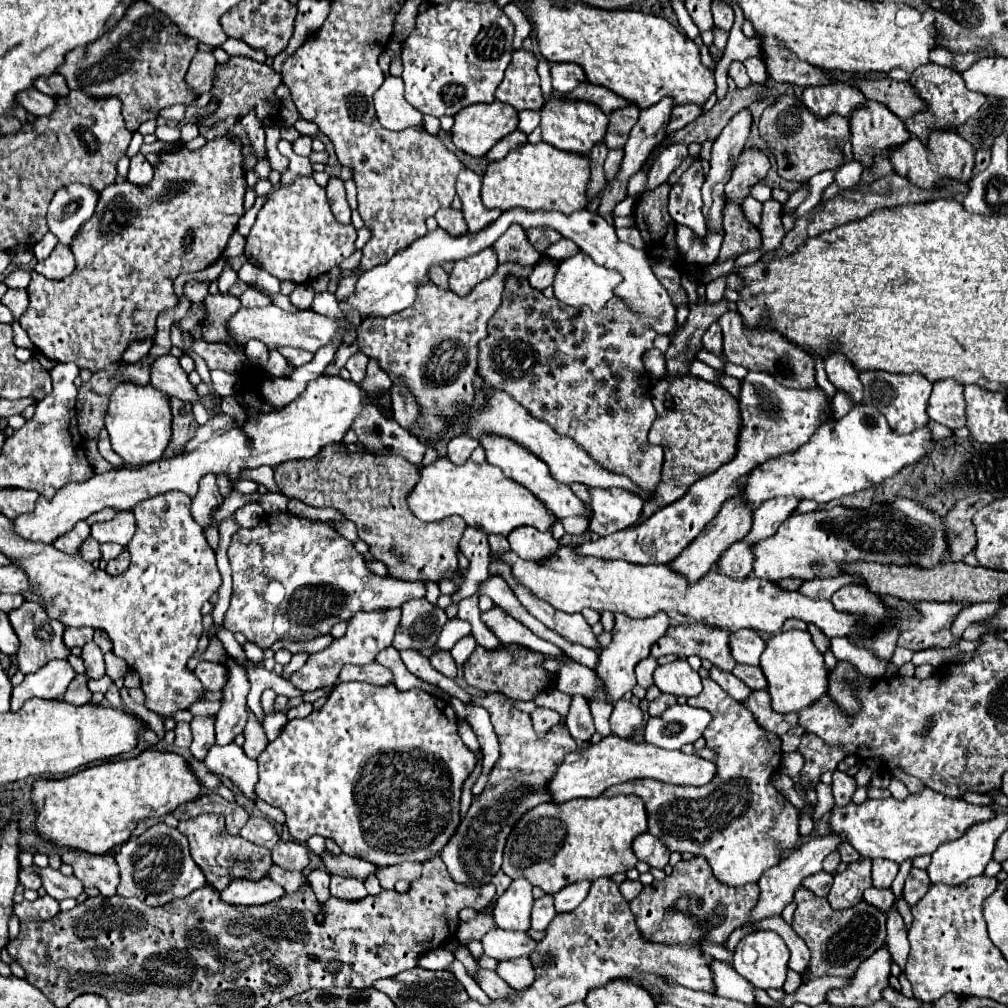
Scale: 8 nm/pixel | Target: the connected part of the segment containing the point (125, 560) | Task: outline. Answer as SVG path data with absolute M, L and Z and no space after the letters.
M124 549L116 559L108 561L106 571L108 571L110 575L118 575L118 573L122 573L122 571L128 567L128 563L130 563L130 555L128 555L128 549Z

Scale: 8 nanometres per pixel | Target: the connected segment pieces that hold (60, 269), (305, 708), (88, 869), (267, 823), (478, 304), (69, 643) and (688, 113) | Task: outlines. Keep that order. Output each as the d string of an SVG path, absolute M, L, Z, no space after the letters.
M56 245L54 251L50 253L48 259L38 261L36 263L36 271L48 279L64 279L74 271L74 255L70 251L70 247L64 245Z
M305 703L291 708L287 712L288 720L292 720L294 718L304 718L307 717L313 711L313 705L311 703Z
M68 849L64 851L62 861L72 865L74 875L84 883L84 887L96 887L104 897L116 895L120 873L112 855L106 855L106 859L92 859L88 853Z
M252 817L240 831L240 835L256 845L262 845L262 847L268 847L272 849L278 841L280 841L280 835L274 827L274 823L266 817Z
M512 263L498 265L496 273L466 297L458 297L452 291L444 291L434 283L428 283L420 287L418 299L412 307L390 317L368 317L358 327L356 339L360 343L360 351L368 357L376 357L390 379L402 377L416 395L420 417L418 425L410 429L412 435L434 439L442 433L446 421L456 415L458 405L472 405L478 341L488 335L488 319L500 307L504 277L508 273L528 277L530 271L532 267Z
M66 627L66 631L64 631L64 645L68 647L68 649L72 649L72 647L82 647L84 643L88 643L88 641L92 641L92 629L88 629L88 627L80 627L80 629L72 629L72 627Z
M686 103L686 105L674 107L674 109L672 109L670 123L668 123L668 133L674 133L674 131L682 129L684 125L692 123L698 115L702 115L702 105L696 105L696 103Z

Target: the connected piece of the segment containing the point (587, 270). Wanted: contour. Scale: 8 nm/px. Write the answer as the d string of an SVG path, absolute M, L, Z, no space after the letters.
M580 251L574 257L560 263L552 289L554 289L554 297L566 305L572 305L572 307L588 305L592 311L600 311L614 297L614 289L618 285L620 285L620 273L618 271L594 265L592 259L588 259L588 255L584 255Z

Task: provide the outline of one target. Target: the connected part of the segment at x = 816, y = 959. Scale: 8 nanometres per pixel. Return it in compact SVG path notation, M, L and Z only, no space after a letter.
M798 887L794 901L798 907L794 913L792 929L806 941L812 953L808 971L802 975L804 983L824 975L852 975L864 959L868 959L886 943L886 913L864 903L864 899L856 907L832 911L826 897L818 897L810 889Z

